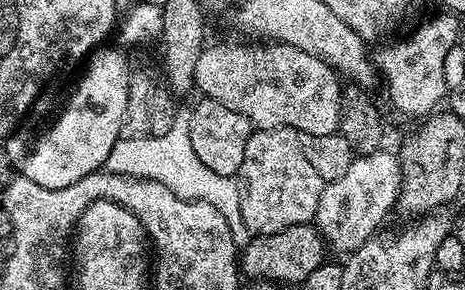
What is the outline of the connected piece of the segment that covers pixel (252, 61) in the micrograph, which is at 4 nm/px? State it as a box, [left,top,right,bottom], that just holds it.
[194,43,343,136]

